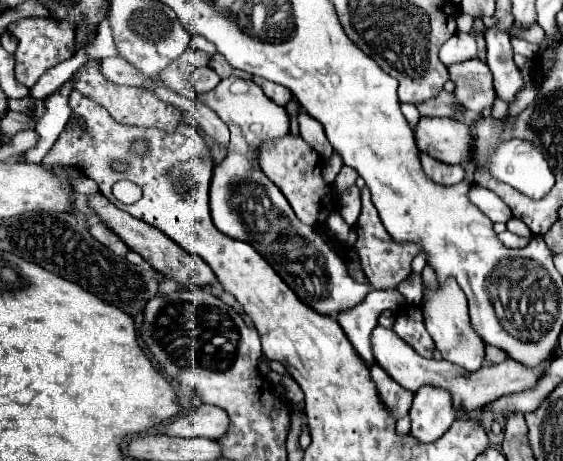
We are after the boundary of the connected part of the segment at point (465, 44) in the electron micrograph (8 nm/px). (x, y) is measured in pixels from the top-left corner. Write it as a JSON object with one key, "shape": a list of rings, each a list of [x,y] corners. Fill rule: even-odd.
{"shape":[[[456,32],[440,48],[440,60],[448,66],[454,62],[464,62],[476,56],[476,40],[472,34]]]}

